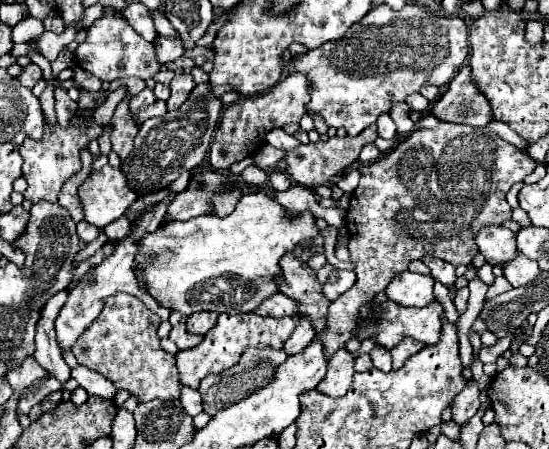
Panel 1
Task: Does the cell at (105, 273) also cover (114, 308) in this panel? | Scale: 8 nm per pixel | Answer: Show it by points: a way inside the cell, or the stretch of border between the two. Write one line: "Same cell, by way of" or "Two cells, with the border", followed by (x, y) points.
Two cells, with the border (83, 333), (100, 315), (104, 302), (112, 294), (116, 295), (117, 293), (125, 292), (132, 296), (137, 296), (154, 314)

